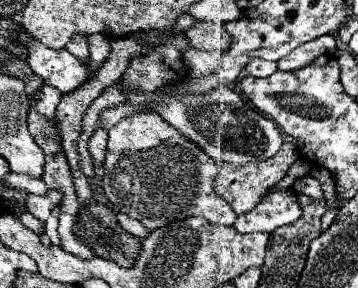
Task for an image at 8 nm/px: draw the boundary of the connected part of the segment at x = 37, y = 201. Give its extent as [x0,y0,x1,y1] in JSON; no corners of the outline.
[27,191,61,223]

